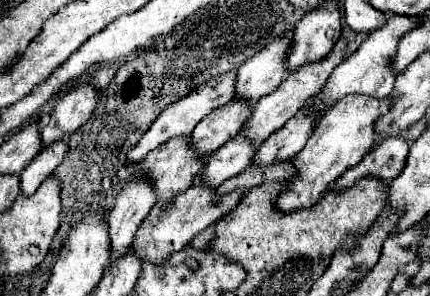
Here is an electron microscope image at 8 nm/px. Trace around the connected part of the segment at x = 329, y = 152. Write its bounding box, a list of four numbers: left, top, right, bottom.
[277,94,391,212]

